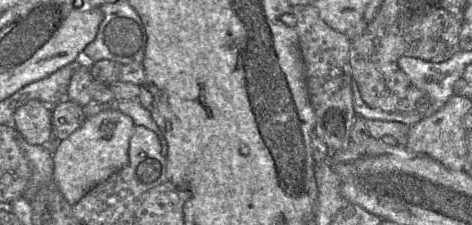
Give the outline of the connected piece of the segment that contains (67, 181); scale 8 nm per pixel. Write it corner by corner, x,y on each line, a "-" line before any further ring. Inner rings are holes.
110,108
99,112
85,121
67,139
57,141
53,150
53,181
70,205
78,203
94,186
108,179
128,164
129,143
134,130
134,122
130,116

